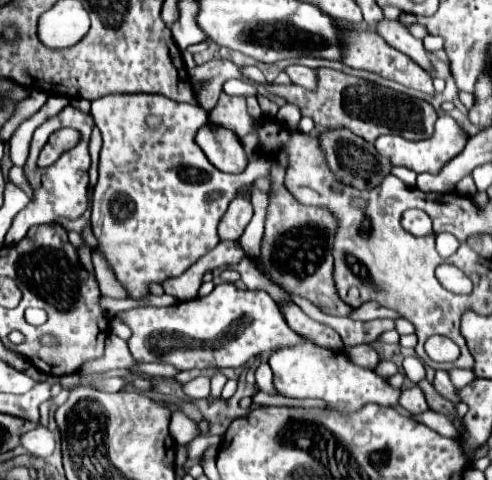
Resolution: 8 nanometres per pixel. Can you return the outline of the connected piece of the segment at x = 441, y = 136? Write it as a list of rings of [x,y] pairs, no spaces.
[[[439,116],[437,118],[437,126],[435,126],[435,134],[429,138],[429,140],[423,140],[423,142],[409,142],[401,136],[379,136],[375,140],[375,148],[379,154],[383,154],[385,158],[389,158],[389,162],[393,166],[405,166],[417,174],[421,172],[429,172],[429,174],[439,174],[439,170],[451,160],[455,158],[463,146],[465,146],[465,136],[459,128],[459,124],[449,118],[449,116]]]

